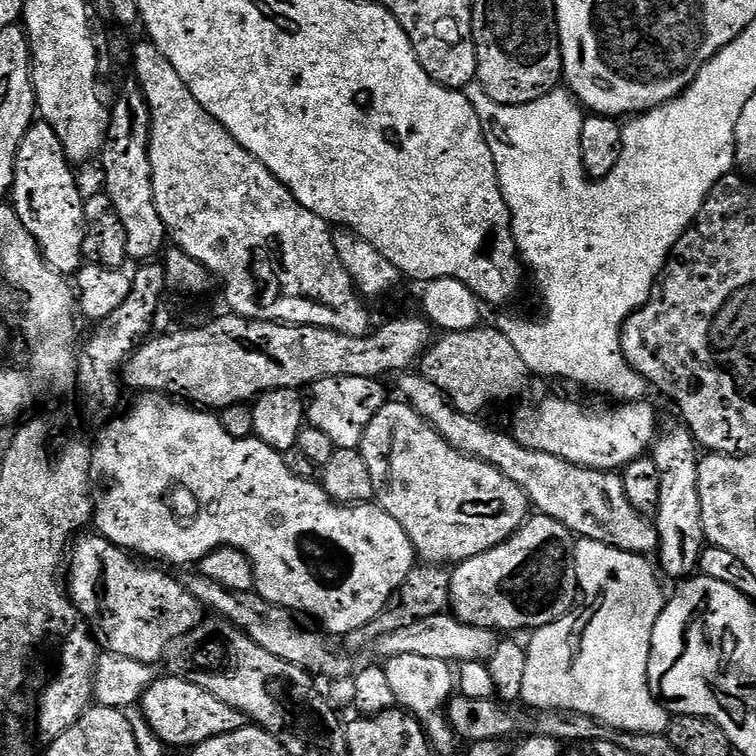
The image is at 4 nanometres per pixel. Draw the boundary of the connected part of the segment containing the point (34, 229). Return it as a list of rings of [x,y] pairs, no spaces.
[[[33,123],[20,143],[10,200],[26,230],[38,242],[48,264],[59,272],[75,274],[85,263],[84,239],[88,223],[84,217],[85,197],[80,196],[76,176],[58,134],[49,124]]]

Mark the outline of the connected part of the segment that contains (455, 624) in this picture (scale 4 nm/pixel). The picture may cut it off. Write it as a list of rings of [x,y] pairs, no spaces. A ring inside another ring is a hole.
[[[451,614],[422,618],[414,622],[414,626],[406,626],[402,630],[394,630],[394,634],[386,634],[378,638],[374,645],[374,652],[389,658],[404,654],[416,654],[419,657],[442,659],[460,664],[483,661],[487,662],[494,654],[498,643],[497,633],[490,628],[479,628],[463,624]]]

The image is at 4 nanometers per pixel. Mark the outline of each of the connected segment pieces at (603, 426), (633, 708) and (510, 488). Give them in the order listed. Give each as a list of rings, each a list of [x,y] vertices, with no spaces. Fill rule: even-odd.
[[[552,396],[537,408],[518,409],[510,432],[523,448],[560,456],[583,468],[616,472],[651,449],[658,435],[656,412],[648,402],[624,402],[619,406],[603,403],[583,404],[580,400]]]
[[[583,538],[576,540],[574,562],[578,592],[582,599],[575,610],[535,629],[531,633],[532,641],[527,641],[526,675],[522,681],[520,700],[529,709],[577,712],[622,732],[645,732],[650,735],[667,733],[670,713],[661,706],[648,685],[654,626],[666,603],[666,592],[664,596],[660,589],[661,577],[653,561],[652,564],[650,561],[648,556],[618,550],[602,542]]]
[[[386,402],[382,406],[382,410],[378,410],[378,414],[374,414],[370,426],[366,426],[364,436],[360,440],[359,449],[362,458],[366,458],[366,466],[370,470],[370,482],[374,482],[375,503],[384,508],[386,514],[390,514],[390,518],[394,518],[394,522],[398,522],[398,526],[402,526],[402,530],[406,530],[406,534],[410,538],[412,548],[416,551],[417,557],[421,561],[437,566],[455,566],[464,560],[480,556],[483,552],[491,551],[493,548],[498,547],[500,543],[510,538],[511,535],[514,535],[530,516],[530,505],[526,493],[512,482],[506,474],[502,474],[502,470],[487,464],[484,460],[475,460],[473,456],[468,456],[465,452],[459,452],[454,446],[450,446],[450,442],[446,442],[446,438],[442,436],[440,431],[432,427],[427,420],[423,420],[413,410],[411,404],[407,402],[399,403],[392,404],[392,402]]]

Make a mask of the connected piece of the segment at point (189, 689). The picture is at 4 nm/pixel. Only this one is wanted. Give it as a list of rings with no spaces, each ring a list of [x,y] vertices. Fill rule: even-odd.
[[[171,674],[156,678],[145,690],[142,711],[148,724],[165,746],[172,747],[173,744],[174,747],[185,750],[207,745],[210,738],[233,732],[246,724],[246,717],[234,706],[228,706],[226,702],[214,698],[214,694],[202,690],[202,686],[198,686],[193,680],[184,680]]]

